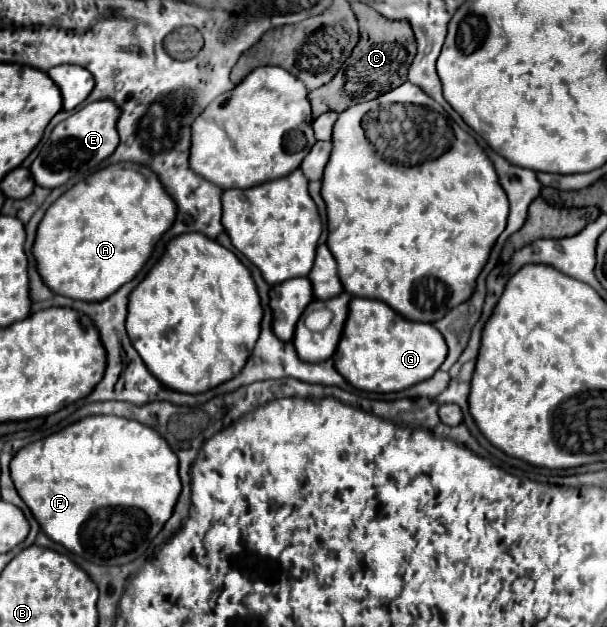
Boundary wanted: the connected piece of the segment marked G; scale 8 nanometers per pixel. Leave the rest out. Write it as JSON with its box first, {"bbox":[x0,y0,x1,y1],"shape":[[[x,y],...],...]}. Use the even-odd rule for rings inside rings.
{"bbox":[333,297,445,393],"shape":[[[353,297],[333,361],[335,369],[339,369],[355,389],[391,393],[431,377],[445,361],[445,355],[445,339],[431,323],[407,321],[381,301]]]}

